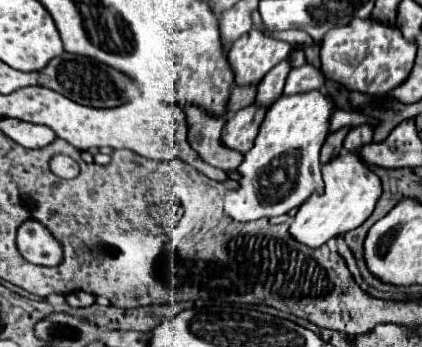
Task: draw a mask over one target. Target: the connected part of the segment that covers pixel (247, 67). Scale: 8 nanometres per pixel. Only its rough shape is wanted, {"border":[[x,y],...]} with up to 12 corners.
{"border":[[257,29],[239,37],[227,61],[235,85],[257,85],[291,45]]}

